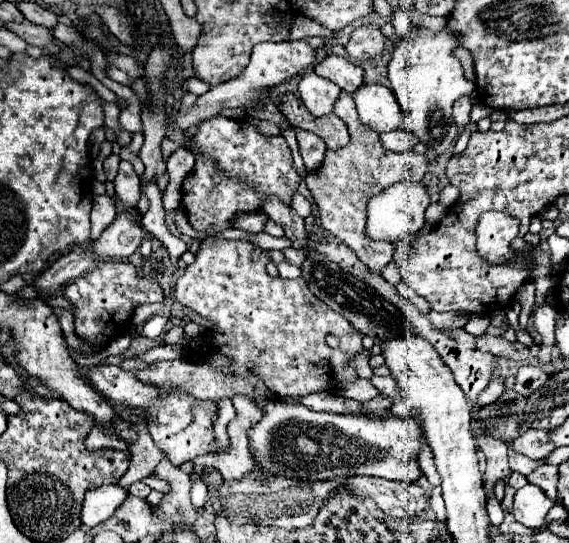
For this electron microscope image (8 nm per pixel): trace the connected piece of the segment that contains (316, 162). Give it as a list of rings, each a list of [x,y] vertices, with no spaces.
[[[296,130],[296,138],[298,138],[298,146],[304,158],[306,170],[318,170],[318,166],[322,166],[326,156],[326,144],[322,142],[322,138],[306,130]]]

